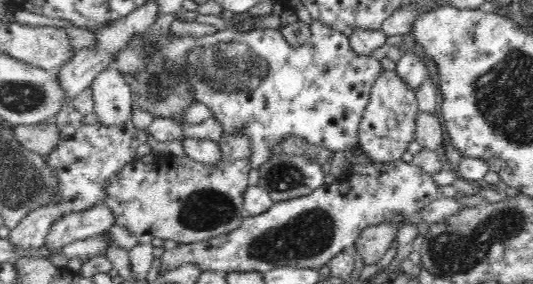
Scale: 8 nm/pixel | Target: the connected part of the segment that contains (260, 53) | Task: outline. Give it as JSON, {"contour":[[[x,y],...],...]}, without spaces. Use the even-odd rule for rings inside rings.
{"contour":[[[313,20],[312,24],[310,24],[310,40],[308,40],[306,44],[298,46],[298,48],[286,42],[280,28],[278,28],[278,30],[254,28],[248,32],[225,29],[216,32],[216,34],[201,37],[176,36],[170,30],[168,34],[159,36],[155,45],[150,44],[146,54],[148,56],[148,63],[158,62],[160,65],[166,65],[166,67],[172,67],[174,65],[176,69],[182,69],[182,71],[186,73],[186,77],[191,78],[189,88],[193,90],[195,100],[205,104],[213,112],[213,116],[218,119],[218,122],[222,125],[224,133],[245,134],[248,138],[251,138],[251,168],[256,170],[259,170],[260,166],[272,156],[272,146],[280,144],[286,136],[299,136],[316,146],[323,146],[333,153],[352,150],[352,148],[356,148],[356,146],[360,148],[360,144],[358,143],[358,126],[360,126],[362,114],[364,114],[364,110],[366,110],[366,106],[368,106],[372,86],[374,86],[374,83],[376,83],[376,80],[384,71],[380,61],[372,56],[360,56],[356,54],[352,50],[348,36],[342,34],[339,30],[334,30],[330,26],[324,26],[324,23],[319,20]]]}

